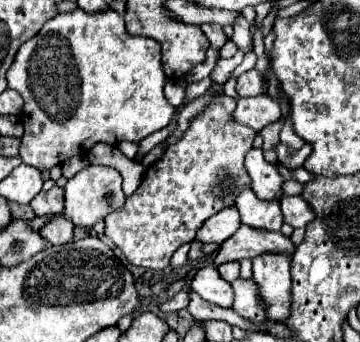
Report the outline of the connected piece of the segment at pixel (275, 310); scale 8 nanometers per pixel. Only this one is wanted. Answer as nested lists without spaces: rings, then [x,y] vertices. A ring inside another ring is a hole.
[[[277,254],[253,258],[253,280],[259,284],[261,298],[267,304],[267,316],[277,322],[285,322],[289,316],[291,258]]]

